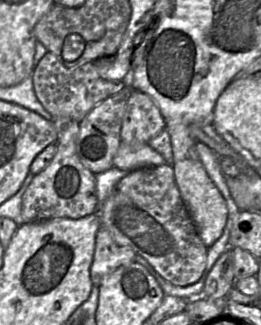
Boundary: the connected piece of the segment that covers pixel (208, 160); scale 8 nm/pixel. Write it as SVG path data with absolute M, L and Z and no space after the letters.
M202 142L196 143L195 150L208 176L216 185L227 203L228 217L225 227L227 227L227 229L232 228L236 217L240 213L240 209L237 207L235 201L231 196L225 180L225 176L222 173L219 165L219 157L212 149L210 149L206 144Z

